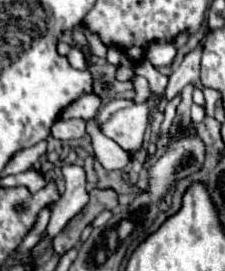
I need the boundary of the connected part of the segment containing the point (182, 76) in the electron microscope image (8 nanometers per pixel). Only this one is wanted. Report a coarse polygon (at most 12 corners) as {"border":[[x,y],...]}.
{"border":[[200,50],[186,54],[170,76],[164,98],[172,100],[186,84],[200,86]]}

